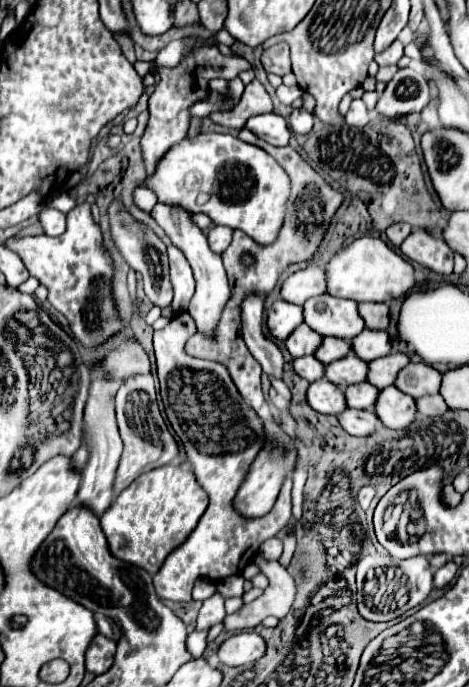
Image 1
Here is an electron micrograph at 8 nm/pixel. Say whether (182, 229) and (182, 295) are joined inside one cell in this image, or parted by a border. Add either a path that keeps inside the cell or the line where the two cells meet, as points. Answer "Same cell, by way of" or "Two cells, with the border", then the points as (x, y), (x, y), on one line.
Two cells, with the border (172, 244), (184, 253), (184, 256), (188, 259), (189, 267), (192, 267), (195, 278), (195, 294), (187, 311)

